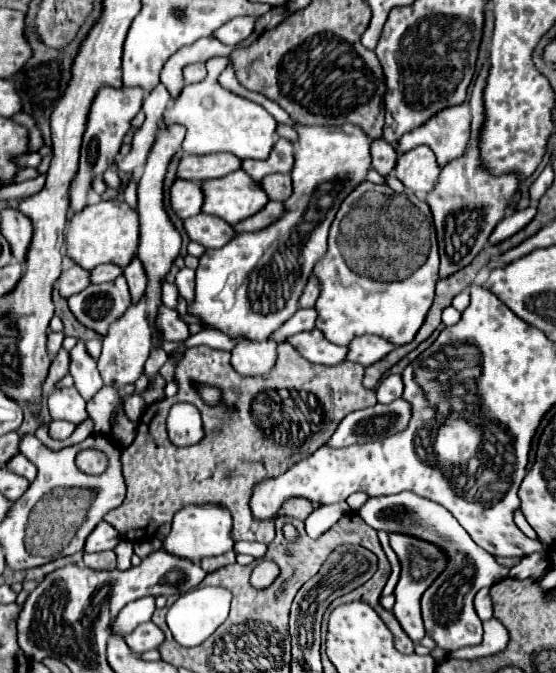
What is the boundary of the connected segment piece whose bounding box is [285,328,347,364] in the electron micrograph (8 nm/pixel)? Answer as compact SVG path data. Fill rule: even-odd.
M317 328L289 336L285 342L289 342L303 358L317 364L339 364L347 354L347 346L331 344Z

